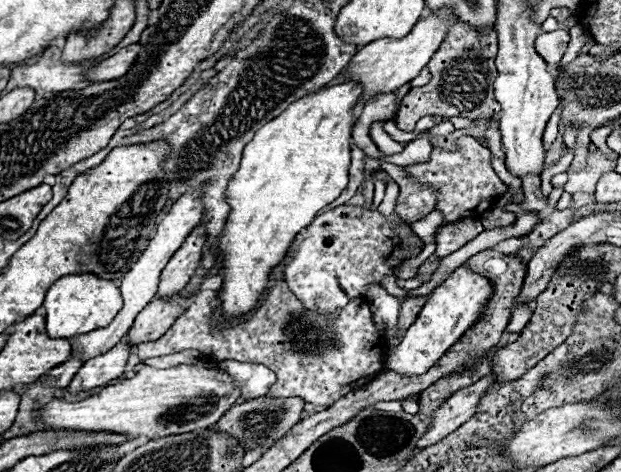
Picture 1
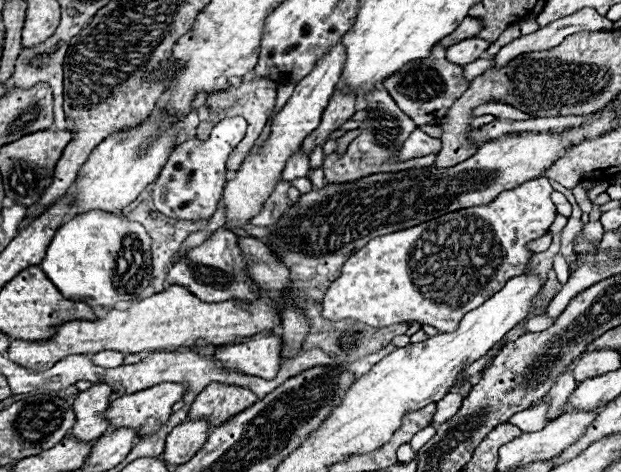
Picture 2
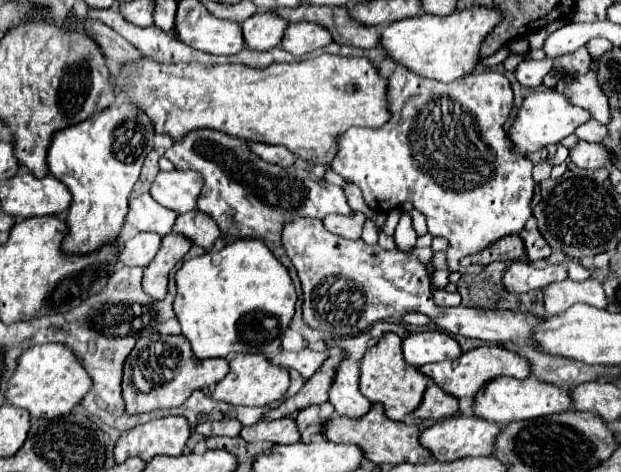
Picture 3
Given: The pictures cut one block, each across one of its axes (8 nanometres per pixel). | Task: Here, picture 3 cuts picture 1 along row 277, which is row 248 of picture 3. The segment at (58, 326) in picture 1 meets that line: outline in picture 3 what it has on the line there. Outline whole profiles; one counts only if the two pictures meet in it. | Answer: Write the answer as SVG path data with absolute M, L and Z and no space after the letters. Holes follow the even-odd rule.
M132 102L110 106L108 110L92 114L92 118L86 118L76 126L66 126L52 136L52 146L46 156L48 172L72 192L72 204L66 216L70 234L62 244L66 252L88 254L120 234L128 214L130 192L140 176L144 158L154 148L154 136L152 120L144 110L136 110Z

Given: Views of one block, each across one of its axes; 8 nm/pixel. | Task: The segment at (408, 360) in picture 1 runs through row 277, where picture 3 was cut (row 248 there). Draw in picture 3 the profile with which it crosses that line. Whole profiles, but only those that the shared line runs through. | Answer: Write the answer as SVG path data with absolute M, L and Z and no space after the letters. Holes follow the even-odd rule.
M396 66L394 74L388 78L388 102L392 112L390 122L378 130L348 128L340 136L340 150L330 162L330 168L358 184L370 210L390 212L392 206L412 202L414 208L426 216L428 232L450 240L450 248L446 250L450 272L436 270L432 274L432 290L444 290L448 274L459 270L462 258L484 250L502 236L518 234L532 216L532 162L512 150L512 142L508 142L508 134L502 130L514 106L514 92L508 78L496 70L464 76L456 82L444 84L420 78L406 66Z

